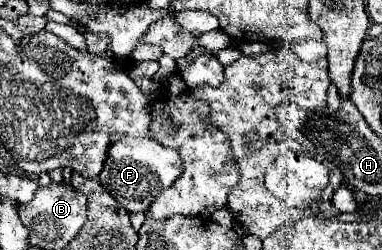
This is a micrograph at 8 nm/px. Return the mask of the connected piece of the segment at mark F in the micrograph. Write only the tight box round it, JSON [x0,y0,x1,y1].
[100,135,182,213]

